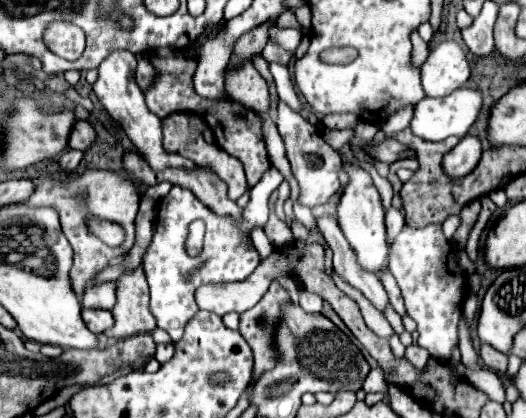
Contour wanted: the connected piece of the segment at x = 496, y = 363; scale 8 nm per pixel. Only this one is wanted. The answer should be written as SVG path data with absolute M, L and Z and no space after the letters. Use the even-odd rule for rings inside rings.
M482 344L482 348L480 348L480 358L494 372L506 372L508 370L508 356L504 356L502 352L498 352L486 344Z

